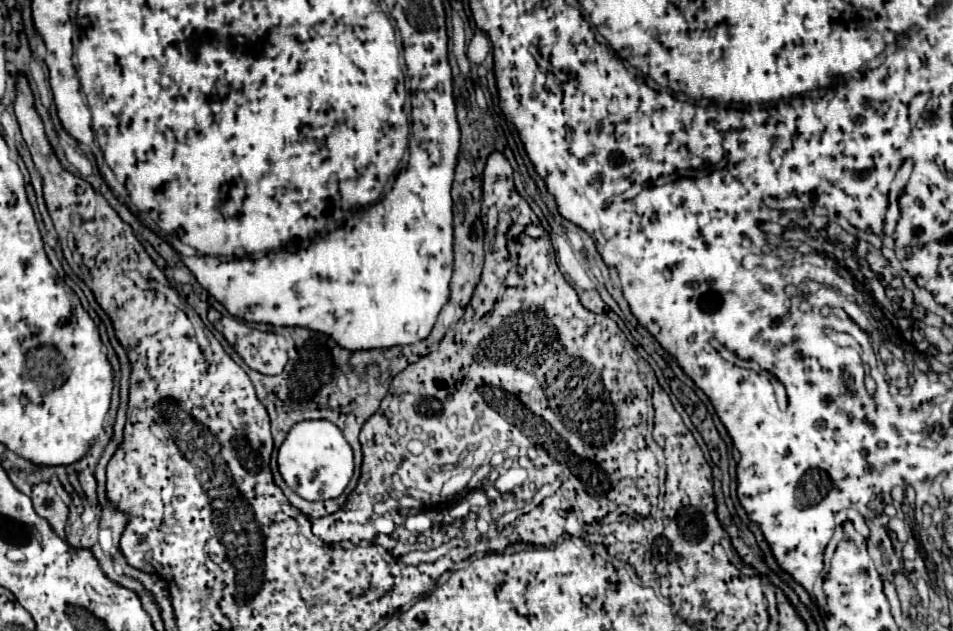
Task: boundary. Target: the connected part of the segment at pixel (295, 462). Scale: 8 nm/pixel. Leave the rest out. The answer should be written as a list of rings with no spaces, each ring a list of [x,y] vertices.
[[[326,419],[302,421],[290,429],[284,443],[280,445],[278,469],[280,469],[280,475],[284,477],[286,485],[298,497],[302,497],[306,501],[336,499],[338,495],[342,495],[342,491],[346,489],[346,485],[354,473],[352,449],[334,423],[330,423]]]

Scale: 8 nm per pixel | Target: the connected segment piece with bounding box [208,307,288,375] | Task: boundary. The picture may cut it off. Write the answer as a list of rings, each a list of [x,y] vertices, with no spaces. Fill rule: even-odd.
[[[212,307],[208,309],[208,321],[224,335],[224,339],[244,359],[244,363],[248,363],[250,369],[260,369],[264,375],[282,373],[284,365],[288,363],[288,355],[286,351],[278,349],[274,333],[252,329],[244,321],[224,317]]]

